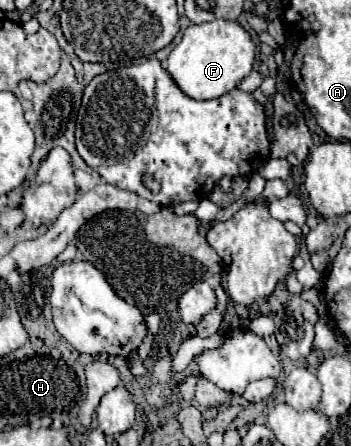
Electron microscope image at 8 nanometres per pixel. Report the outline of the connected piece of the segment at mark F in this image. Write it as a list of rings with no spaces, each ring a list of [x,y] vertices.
[[[214,19],[210,23],[190,25],[182,33],[182,41],[170,51],[166,59],[166,71],[174,83],[192,99],[216,99],[232,89],[250,73],[254,63],[254,49],[248,31],[244,31],[236,21]]]

